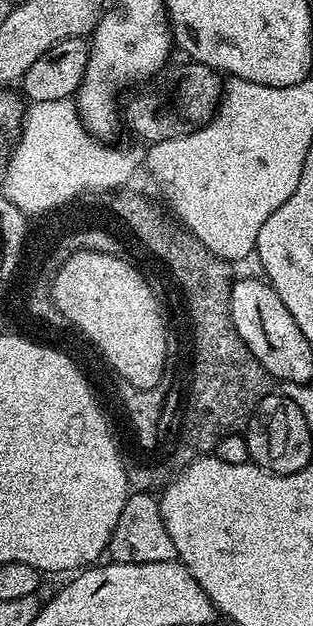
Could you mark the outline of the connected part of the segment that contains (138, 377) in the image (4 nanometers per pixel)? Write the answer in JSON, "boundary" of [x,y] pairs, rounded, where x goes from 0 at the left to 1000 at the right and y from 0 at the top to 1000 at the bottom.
{"boundary":[[[265,401],[240,403],[233,407],[220,407],[214,411],[211,420],[185,430],[166,463],[169,481],[176,487],[185,489],[185,494],[198,497],[214,516],[233,522],[236,519],[246,521],[249,526],[259,527],[262,532],[272,534],[275,538],[284,540],[316,559],[323,559],[326,570],[364,586],[364,594],[371,594],[377,601],[399,604],[419,612],[419,615],[441,617],[444,621],[457,623],[482,621],[486,618],[498,617],[502,610],[508,609],[514,597],[524,593],[527,559],[534,558],[537,548],[530,542],[534,510],[521,502],[518,486],[514,490],[508,486],[502,486],[502,478],[495,473],[489,473],[489,465],[482,460],[476,460],[476,452],[479,447],[466,444],[466,441],[454,439],[425,420],[396,412],[367,407],[345,407],[342,404]]]}

